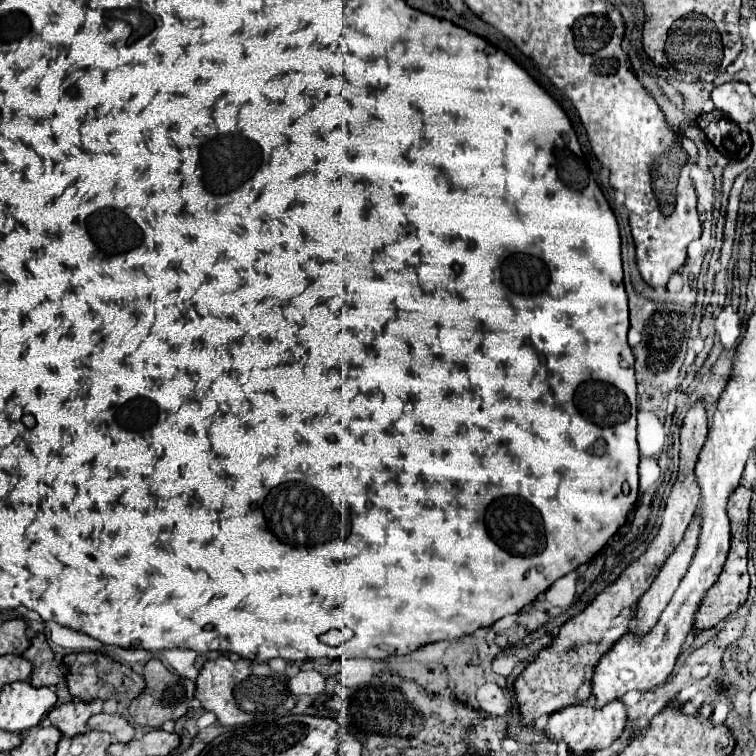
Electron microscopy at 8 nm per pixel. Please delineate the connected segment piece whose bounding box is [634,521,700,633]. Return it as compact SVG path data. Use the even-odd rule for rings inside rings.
M700 521L690 523L682 543L676 547L676 551L668 557L662 571L658 573L656 581L648 589L648 593L642 595L638 603L638 615L634 631L648 633L650 627L656 625L658 615L664 611L664 607L670 603L680 579L684 577L684 571L688 569L688 563L692 561L692 555L696 551L696 539L700 533Z

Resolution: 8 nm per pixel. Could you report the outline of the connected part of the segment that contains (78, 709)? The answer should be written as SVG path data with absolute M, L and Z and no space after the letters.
M100 699L92 701L92 703L70 701L70 703L62 703L62 705L56 705L54 709L50 709L48 719L66 737L74 737L74 735L88 731L86 721L96 713L102 713L102 701Z

